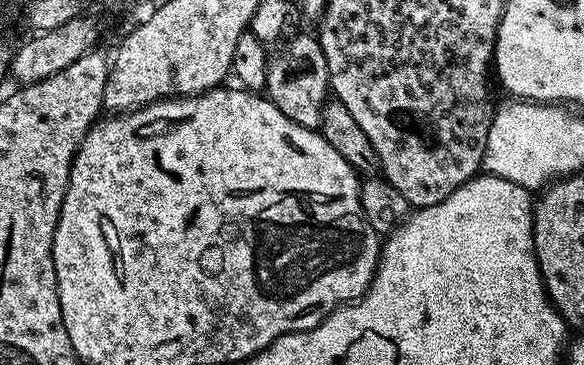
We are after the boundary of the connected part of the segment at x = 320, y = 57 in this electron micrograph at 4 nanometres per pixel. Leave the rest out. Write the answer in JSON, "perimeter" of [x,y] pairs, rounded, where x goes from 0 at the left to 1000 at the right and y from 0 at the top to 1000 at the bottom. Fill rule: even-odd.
{"perimeter":[[[515,90],[495,107],[474,134],[483,132],[474,148],[459,159],[452,252],[491,326],[512,337],[512,348],[548,356],[553,293],[567,266],[560,151],[553,151],[553,129],[541,99]]]}

